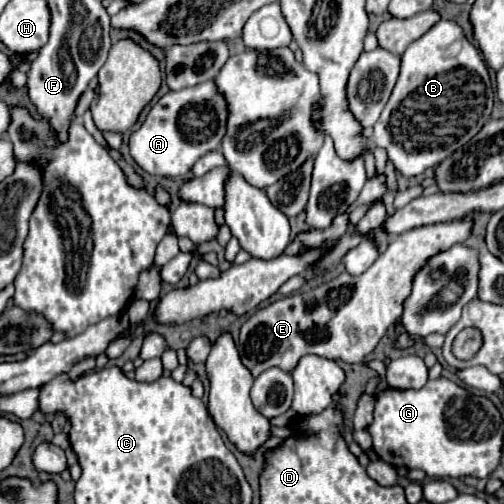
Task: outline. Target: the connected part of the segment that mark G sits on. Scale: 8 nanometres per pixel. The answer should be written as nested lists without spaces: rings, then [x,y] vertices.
[[[447,378],[427,380],[427,384],[419,390],[387,388],[375,394],[373,422],[365,430],[371,434],[373,450],[383,462],[395,468],[401,466],[419,468],[429,478],[461,478],[461,476],[487,478],[499,466],[501,460],[503,420],[499,410],[489,398],[475,396]]]

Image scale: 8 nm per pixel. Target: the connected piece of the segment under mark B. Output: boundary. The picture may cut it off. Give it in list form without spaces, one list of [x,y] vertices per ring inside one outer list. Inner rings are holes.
[[[439,20],[427,34],[423,34],[403,52],[401,72],[393,88],[393,94],[385,104],[383,114],[373,126],[373,142],[375,146],[387,152],[397,172],[401,172],[403,176],[419,176],[427,168],[435,168],[439,160],[451,156],[451,152],[459,150],[483,128],[483,124],[491,118],[493,100],[495,96],[489,72],[479,50],[465,38],[463,30],[455,22]]]

